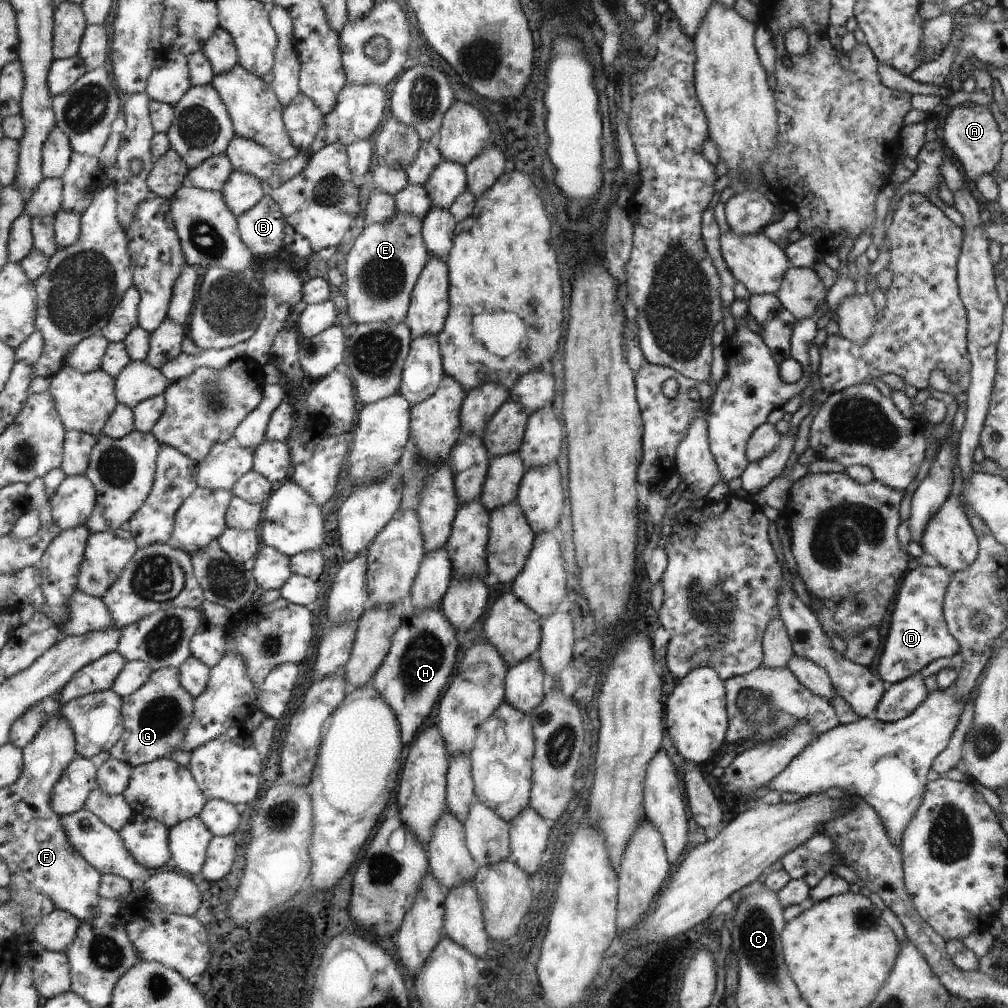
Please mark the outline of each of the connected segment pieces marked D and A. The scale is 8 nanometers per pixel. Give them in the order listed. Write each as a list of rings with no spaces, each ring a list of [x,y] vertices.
[[[920,565],[909,570],[908,576],[904,577],[892,610],[890,632],[876,668],[884,682],[899,683],[918,674],[935,660],[954,656],[960,651],[959,641],[950,632],[943,612],[951,579],[952,576],[940,565],[936,567]]]
[[[970,103],[954,107],[945,120],[942,134],[946,145],[944,152],[949,156],[954,156],[956,161],[960,162],[960,168],[964,169],[967,182],[975,185],[980,176],[992,175],[998,170],[1005,137],[998,129],[998,124],[990,109]]]

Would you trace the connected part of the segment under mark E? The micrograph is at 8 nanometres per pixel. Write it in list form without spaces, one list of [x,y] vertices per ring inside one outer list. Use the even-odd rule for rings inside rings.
[[[395,212],[384,224],[364,227],[353,242],[343,268],[347,314],[357,324],[402,324],[411,304],[413,288],[428,257],[423,220],[414,214]]]

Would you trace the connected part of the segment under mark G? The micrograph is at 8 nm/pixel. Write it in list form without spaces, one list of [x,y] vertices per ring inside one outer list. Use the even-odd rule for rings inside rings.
[[[180,668],[157,670],[144,688],[140,688],[135,695],[124,698],[122,710],[126,730],[120,744],[116,744],[111,753],[114,757],[132,764],[134,768],[169,757],[176,748],[184,744],[188,736],[196,714],[195,702],[196,697],[182,684]]]

